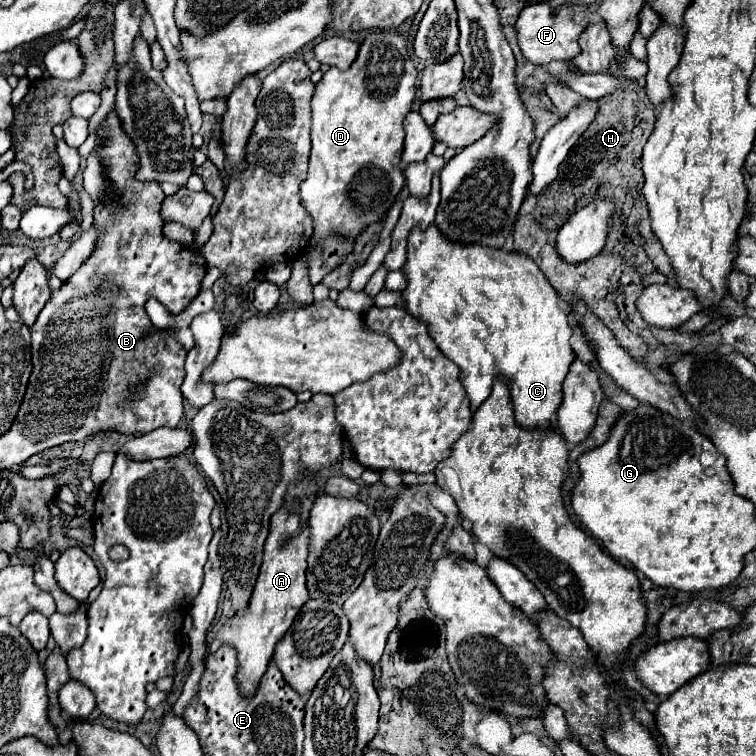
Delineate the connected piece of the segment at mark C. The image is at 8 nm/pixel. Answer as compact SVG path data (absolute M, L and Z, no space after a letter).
M432 223L428 225L426 229L422 229L420 225L416 225L410 235L408 235L408 257L406 257L406 263L402 267L402 273L406 277L406 287L402 289L402 299L404 299L404 307L414 315L418 317L420 321L426 323L428 327L428 333L430 337L434 339L434 343L438 345L438 349L448 357L452 359L458 367L460 367L460 377L462 377L462 383L468 391L468 397L470 397L470 405L472 405L472 411L476 411L476 407L490 395L490 389L492 389L492 381L498 373L506 375L512 383L510 383L510 399L512 399L512 407L514 407L514 415L516 415L516 421L518 425L524 425L524 427L548 427L554 419L554 413L560 405L560 393L562 393L562 381L568 373L568 367L574 359L574 351L570 347L570 335L572 335L572 329L568 325L568 313L560 307L560 299L558 299L558 293L552 289L552 285L548 285L548 279L540 273L538 265L524 253L518 253L518 251L504 251L504 249L494 249L494 247L484 247L480 243L474 243L474 245L466 245L466 243L460 243L460 241L452 241L448 237L444 237L444 233L440 233L440 229Z

